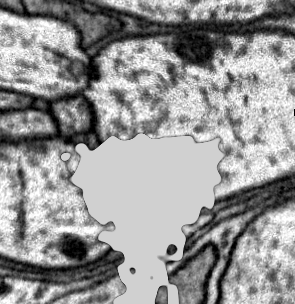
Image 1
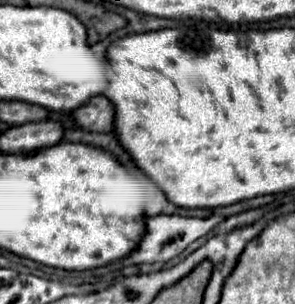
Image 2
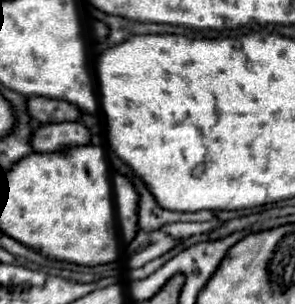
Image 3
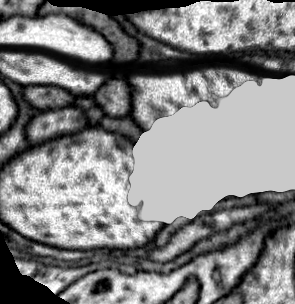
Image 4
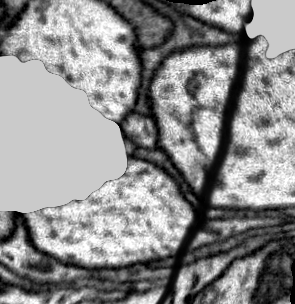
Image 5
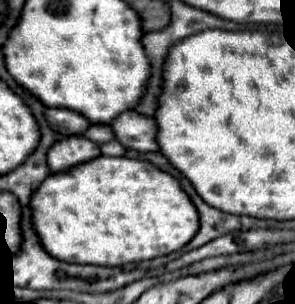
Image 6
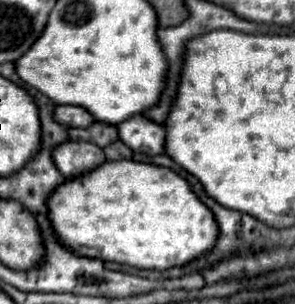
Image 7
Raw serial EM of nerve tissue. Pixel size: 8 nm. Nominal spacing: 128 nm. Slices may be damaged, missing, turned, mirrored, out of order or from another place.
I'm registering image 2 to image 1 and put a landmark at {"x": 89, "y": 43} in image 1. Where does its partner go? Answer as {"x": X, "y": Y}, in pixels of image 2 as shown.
{"x": 87, "y": 41}

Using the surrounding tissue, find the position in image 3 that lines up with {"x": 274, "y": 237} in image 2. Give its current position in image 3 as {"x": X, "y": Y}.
{"x": 255, "y": 241}

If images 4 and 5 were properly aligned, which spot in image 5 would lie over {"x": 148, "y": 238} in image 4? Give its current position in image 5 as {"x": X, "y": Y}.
{"x": 157, "y": 252}

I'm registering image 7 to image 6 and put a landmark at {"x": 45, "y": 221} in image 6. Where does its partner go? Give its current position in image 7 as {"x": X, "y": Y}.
{"x": 42, "y": 221}

